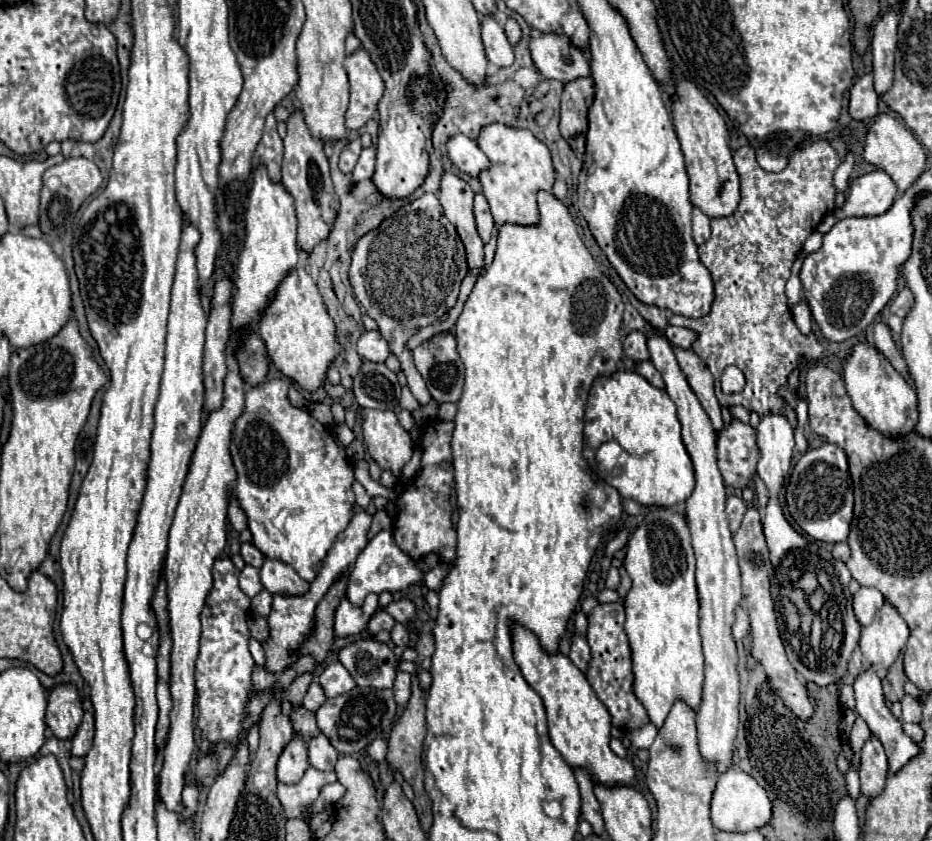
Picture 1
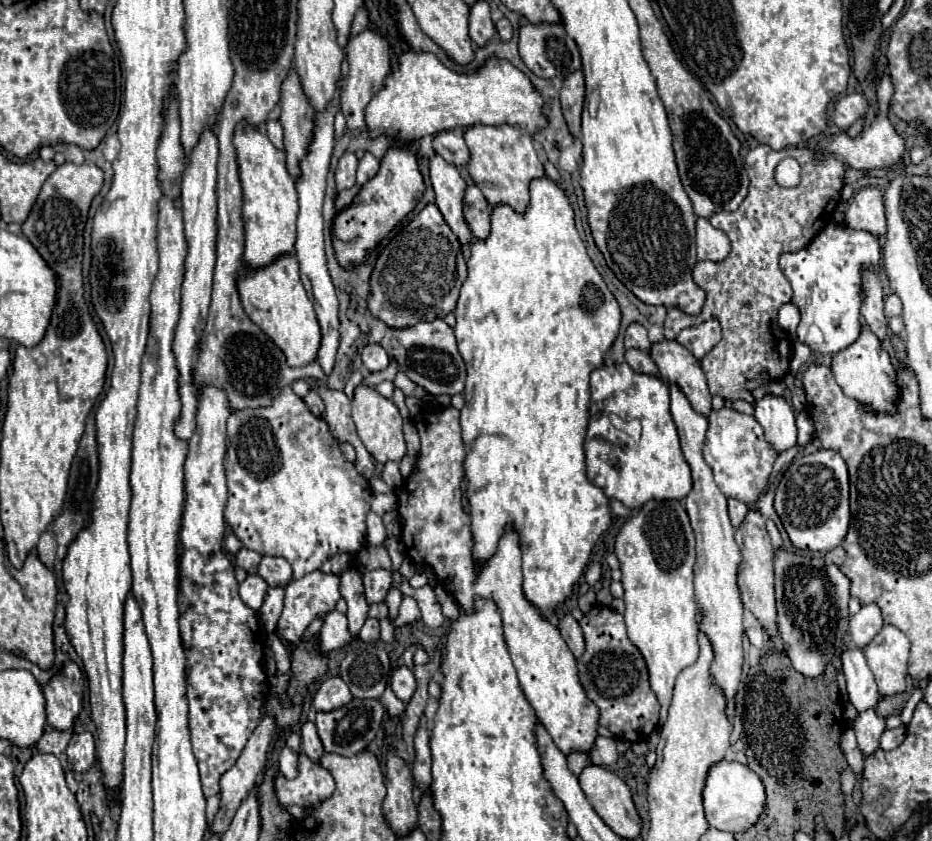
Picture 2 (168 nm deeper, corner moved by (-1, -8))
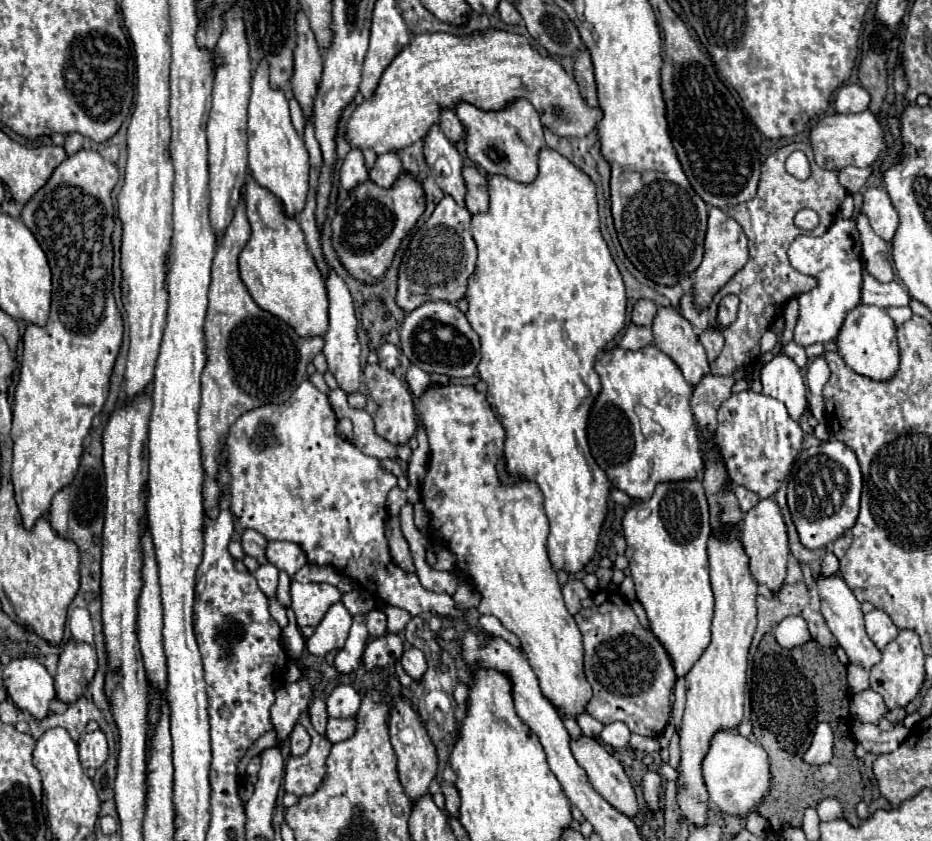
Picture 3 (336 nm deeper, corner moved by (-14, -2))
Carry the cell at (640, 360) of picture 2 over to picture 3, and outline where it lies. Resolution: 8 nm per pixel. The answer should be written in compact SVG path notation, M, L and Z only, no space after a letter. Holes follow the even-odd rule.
M630 325L620 341L620 347L630 351L638 351L648 345L652 345L652 331L648 327L636 327L636 325Z

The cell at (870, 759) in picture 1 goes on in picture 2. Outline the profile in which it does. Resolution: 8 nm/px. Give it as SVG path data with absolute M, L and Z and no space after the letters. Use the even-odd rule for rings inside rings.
M867 709L857 713L853 721L853 729L857 735L857 743L865 755L871 755L879 749L879 737L885 731L885 719L875 713L875 709Z

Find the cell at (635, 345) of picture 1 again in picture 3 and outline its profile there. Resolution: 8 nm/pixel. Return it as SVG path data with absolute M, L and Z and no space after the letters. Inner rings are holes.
M642 299L642 301L636 303L636 307L632 311L632 323L640 325L640 327L650 327L654 317L656 317L656 313L658 313L658 307L652 301Z

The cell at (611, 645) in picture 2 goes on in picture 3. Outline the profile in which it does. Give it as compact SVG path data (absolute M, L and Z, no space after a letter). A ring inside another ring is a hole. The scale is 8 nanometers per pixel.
M598 593L592 607L582 609L574 619L584 637L584 671L594 691L588 715L604 725L622 721L632 733L660 737L670 717L670 695L676 683L660 641L640 625L628 601L618 593Z

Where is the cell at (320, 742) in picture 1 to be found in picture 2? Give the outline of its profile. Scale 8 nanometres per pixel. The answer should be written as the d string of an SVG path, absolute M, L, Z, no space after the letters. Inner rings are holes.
M305 721L301 725L301 737L303 737L303 751L305 755L311 759L311 761L319 761L319 757L325 753L323 745L321 745L321 739L317 735L317 729L315 729L315 723L313 721Z

